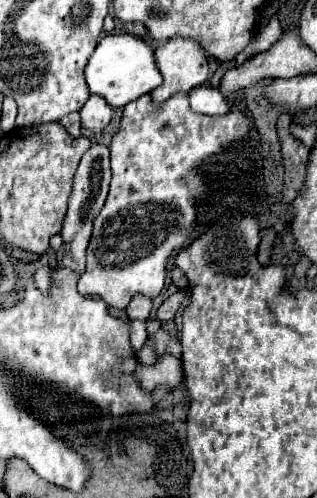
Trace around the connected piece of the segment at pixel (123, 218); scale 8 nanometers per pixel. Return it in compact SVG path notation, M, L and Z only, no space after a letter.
M184 93L170 97L162 105L156 105L150 95L130 101L122 111L120 127L110 143L112 183L104 209L98 213L92 227L92 237L86 249L86 269L78 279L78 293L84 297L96 295L108 307L116 309L126 309L136 293L152 299L158 297L164 289L168 261L178 255L180 249L188 247L188 239L196 227L198 199L208 195L210 177L204 173L204 163L244 141L254 141L252 131L252 119L240 103L232 103L230 111L220 117L208 117L194 113Z

